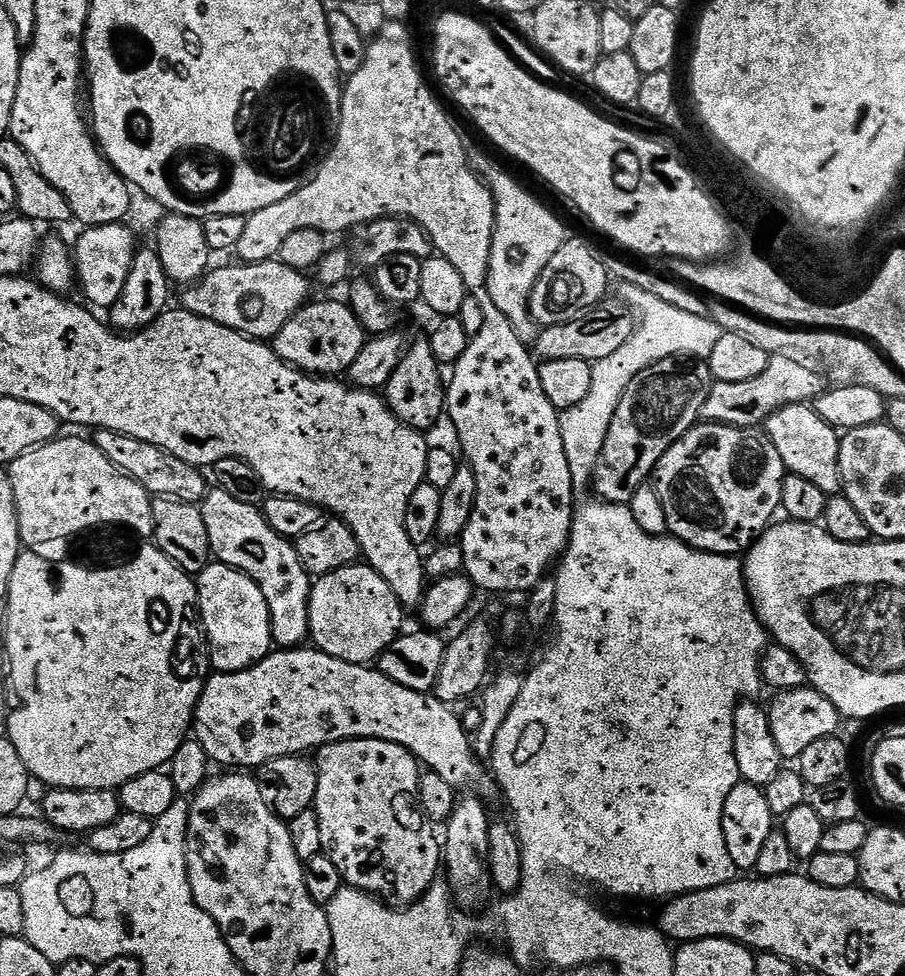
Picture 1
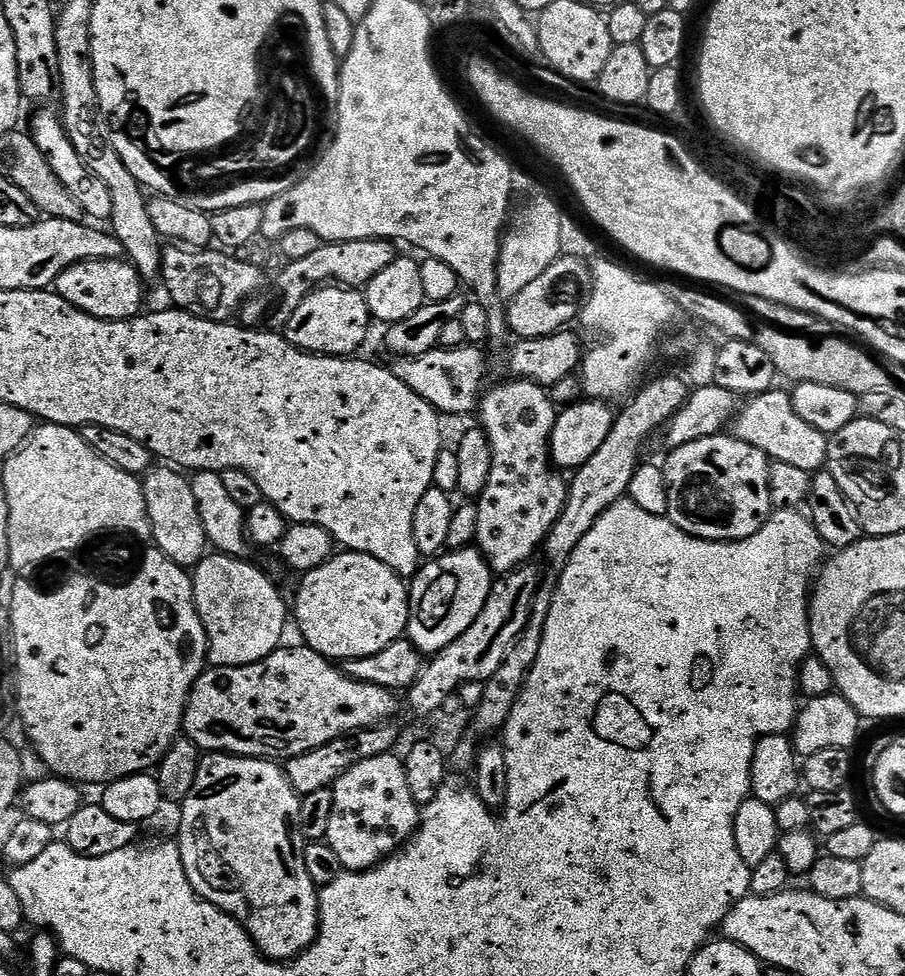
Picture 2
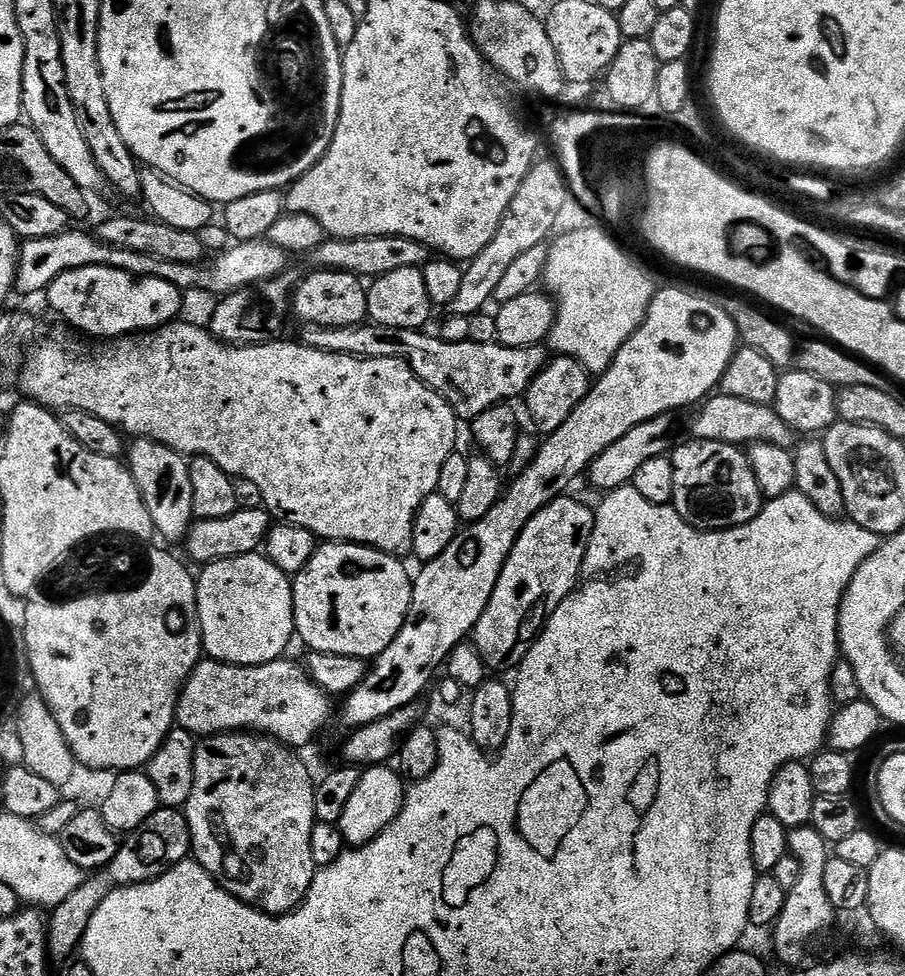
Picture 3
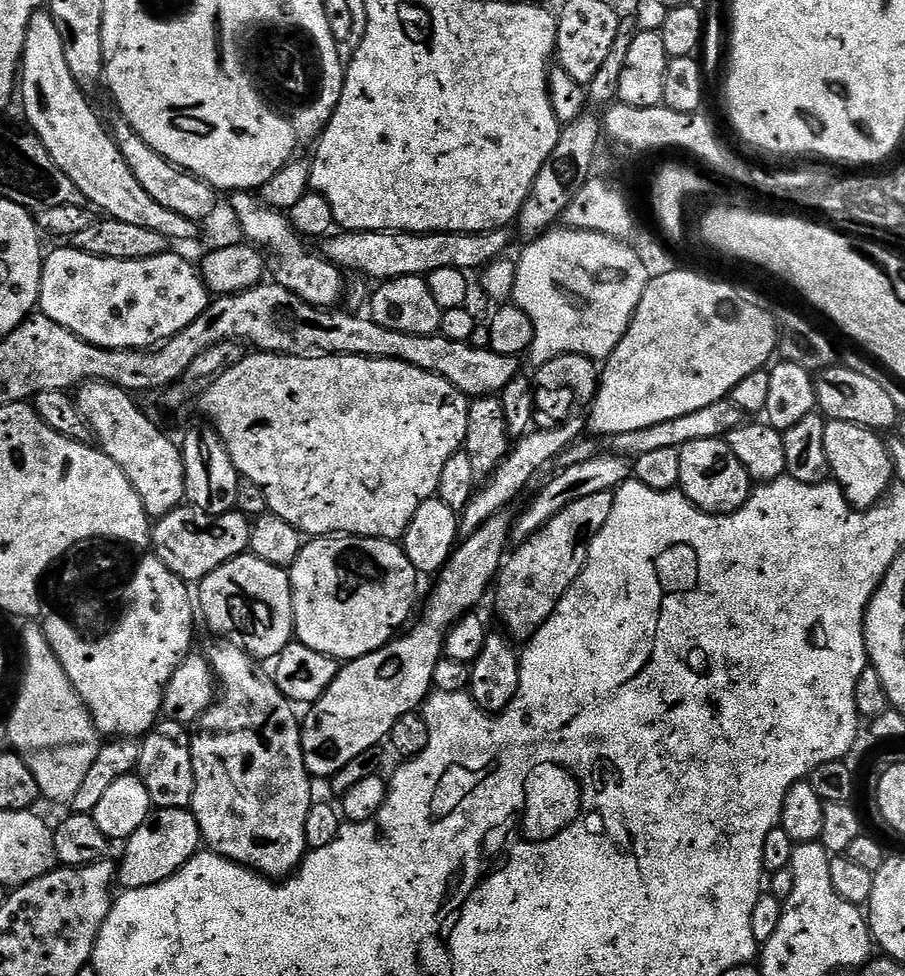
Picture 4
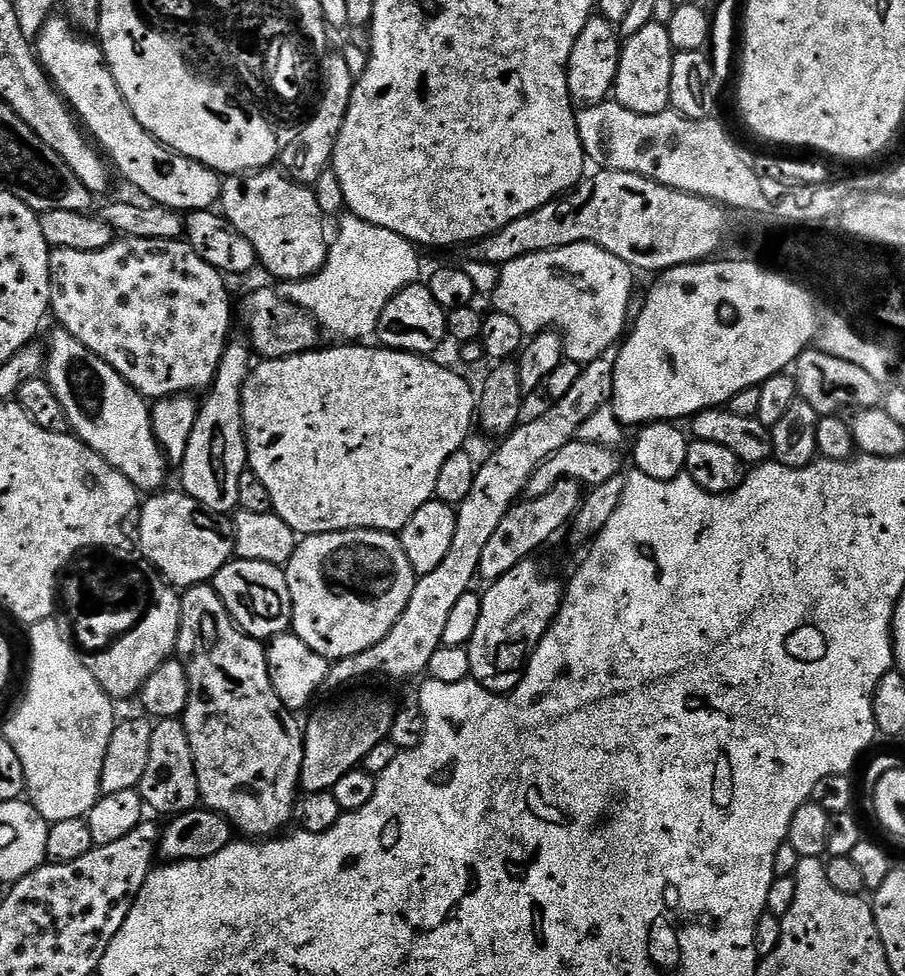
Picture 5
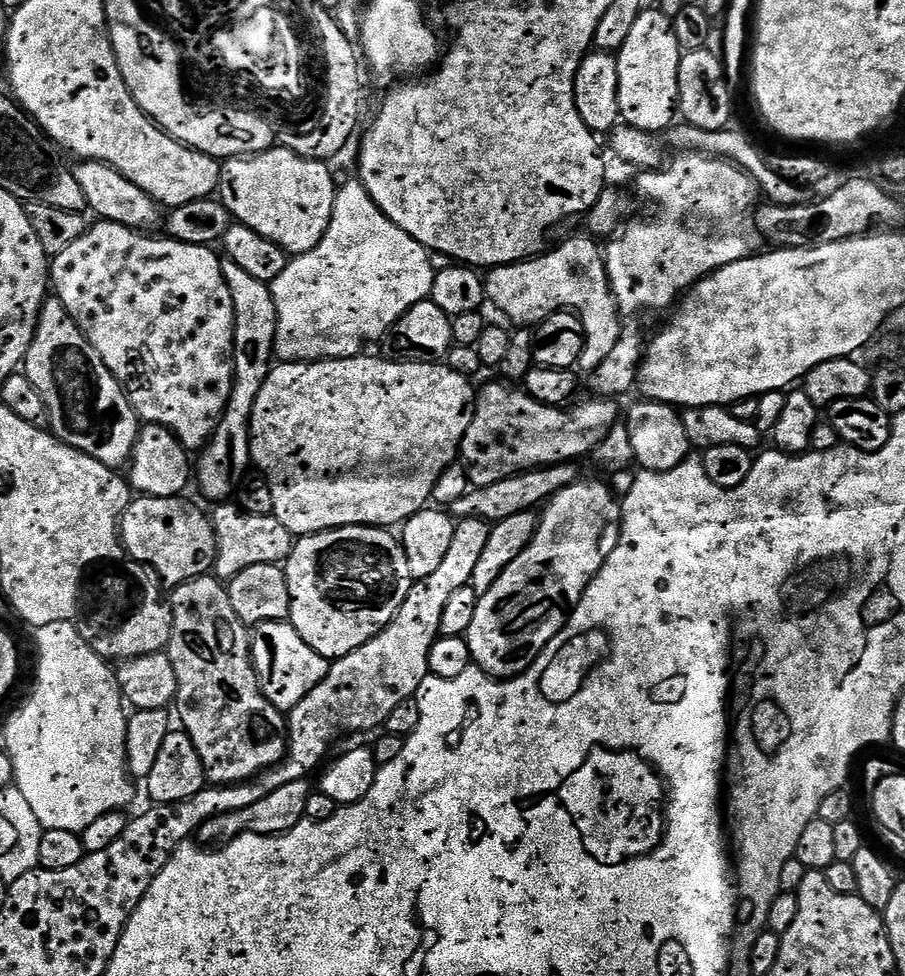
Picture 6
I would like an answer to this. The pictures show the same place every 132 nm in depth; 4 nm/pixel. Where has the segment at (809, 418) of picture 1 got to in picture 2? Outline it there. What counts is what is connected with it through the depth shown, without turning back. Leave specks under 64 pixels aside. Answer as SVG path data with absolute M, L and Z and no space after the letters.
M773 390L751 397L734 421L734 434L742 442L750 442L750 446L765 452L769 461L815 474L828 463L829 433L814 430L810 422L798 418L791 395L787 391L780 391Z

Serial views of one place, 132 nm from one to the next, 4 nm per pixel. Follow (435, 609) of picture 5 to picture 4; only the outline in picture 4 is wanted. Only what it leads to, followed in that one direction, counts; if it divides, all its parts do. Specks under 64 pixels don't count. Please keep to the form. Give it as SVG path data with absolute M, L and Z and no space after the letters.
M574 418L567 422L557 423L555 426L546 426L541 432L529 431L527 436L519 437L511 445L510 451L504 461L497 466L494 474L483 481L472 494L472 500L465 506L462 513L462 524L465 529L471 530L481 522L488 520L496 512L505 511L508 503L551 462L559 457L565 450L577 443L581 435L580 424Z

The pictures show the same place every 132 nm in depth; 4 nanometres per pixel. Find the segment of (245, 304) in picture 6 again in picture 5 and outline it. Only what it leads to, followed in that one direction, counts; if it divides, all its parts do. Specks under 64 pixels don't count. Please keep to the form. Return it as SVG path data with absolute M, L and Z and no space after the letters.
M229 343L225 347L212 387L207 389L205 400L200 404L200 413L194 422L194 434L190 434L190 446L186 446L186 458L178 465L182 491L198 501L213 514L235 513L238 508L238 478L246 470L248 450L244 446L244 419L242 418L242 390L249 372L254 367L254 356L247 343Z

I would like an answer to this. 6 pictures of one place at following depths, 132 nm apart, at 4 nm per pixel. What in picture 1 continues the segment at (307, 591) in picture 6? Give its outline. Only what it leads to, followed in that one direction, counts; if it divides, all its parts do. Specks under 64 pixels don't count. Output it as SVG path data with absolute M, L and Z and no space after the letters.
M357 562L319 577L312 585L308 603L308 630L310 640L321 652L342 658L351 664L368 664L375 661L401 635L406 609L398 602L394 590L386 586L386 578L367 563Z

